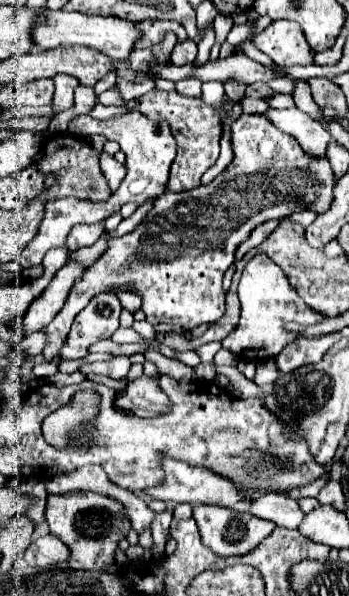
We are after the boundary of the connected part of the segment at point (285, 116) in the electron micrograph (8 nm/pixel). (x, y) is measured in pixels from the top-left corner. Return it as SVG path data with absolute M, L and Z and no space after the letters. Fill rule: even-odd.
M291 107L291 109L283 109L283 111L269 109L265 115L281 131L293 135L309 157L313 157L313 159L325 157L325 149L327 149L327 143L329 143L331 135L323 125L319 125L307 113L299 111L297 107Z

